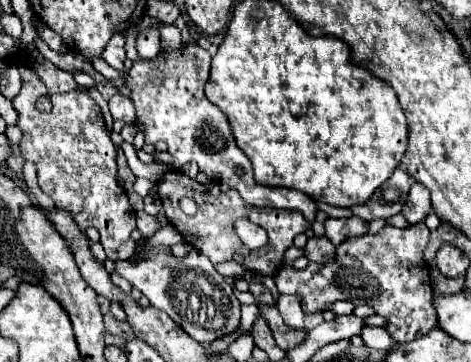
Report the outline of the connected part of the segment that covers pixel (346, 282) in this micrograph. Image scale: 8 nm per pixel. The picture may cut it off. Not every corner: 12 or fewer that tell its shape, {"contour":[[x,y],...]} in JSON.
{"contour":[[425,223],[341,243],[275,283],[305,313],[369,305],[397,343],[437,325]]}

